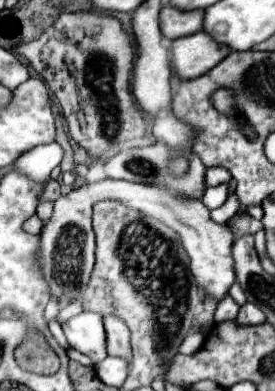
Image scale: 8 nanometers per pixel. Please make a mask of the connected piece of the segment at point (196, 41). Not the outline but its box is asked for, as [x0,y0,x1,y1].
[170,33,230,79]

